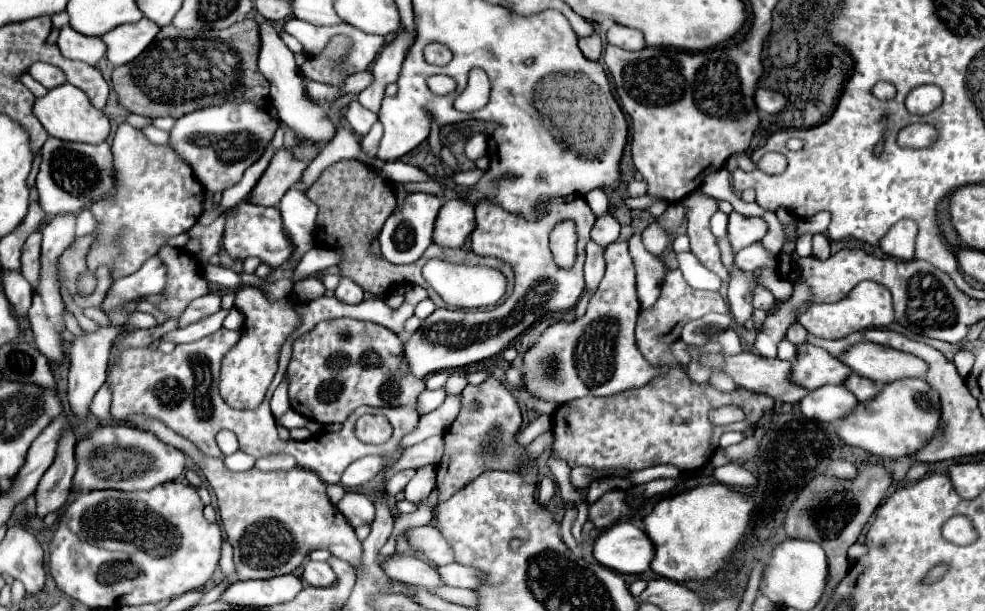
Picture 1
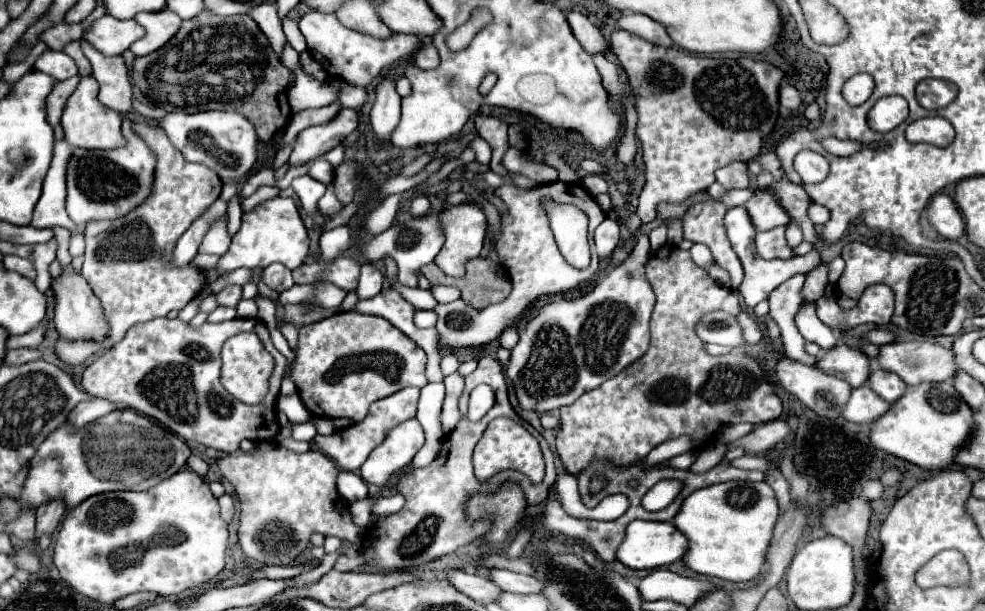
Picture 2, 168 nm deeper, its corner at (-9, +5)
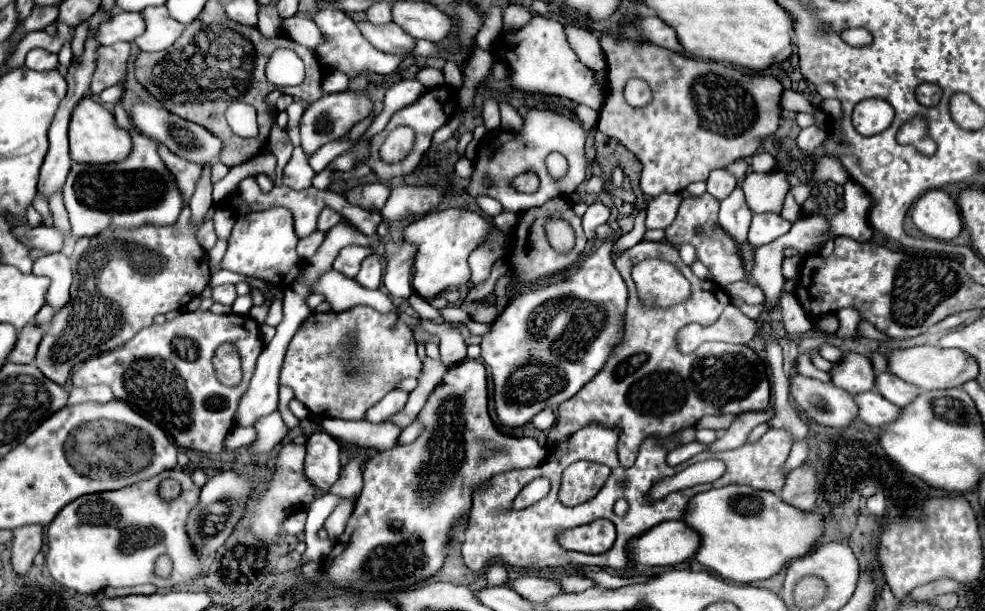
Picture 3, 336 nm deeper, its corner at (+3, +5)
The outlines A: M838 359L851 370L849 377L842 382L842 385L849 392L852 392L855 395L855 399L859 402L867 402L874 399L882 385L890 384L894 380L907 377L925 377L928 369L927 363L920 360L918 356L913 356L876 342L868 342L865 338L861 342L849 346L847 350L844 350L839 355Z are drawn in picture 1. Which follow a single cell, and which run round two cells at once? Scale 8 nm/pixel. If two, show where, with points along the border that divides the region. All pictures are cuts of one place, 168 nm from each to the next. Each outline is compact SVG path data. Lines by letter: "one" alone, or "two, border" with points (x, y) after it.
A: two, border (851, 371), (866, 377), (881, 385)

